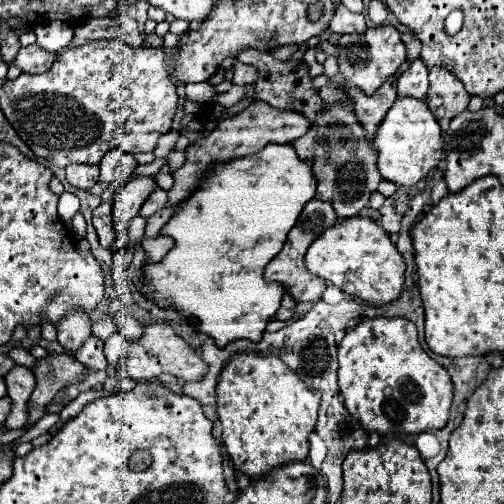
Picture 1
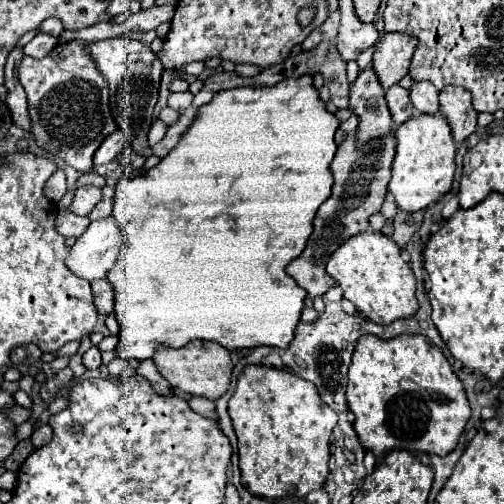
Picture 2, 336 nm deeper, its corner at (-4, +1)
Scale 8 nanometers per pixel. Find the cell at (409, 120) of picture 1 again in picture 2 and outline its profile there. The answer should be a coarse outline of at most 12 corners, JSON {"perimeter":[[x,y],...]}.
{"perimeter":[[442,115],[396,129],[388,191],[412,213],[446,195],[456,147]]}

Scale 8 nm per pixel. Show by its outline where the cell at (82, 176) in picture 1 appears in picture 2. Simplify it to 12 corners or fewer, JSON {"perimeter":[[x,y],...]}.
{"perimeter":[[94,185],[78,187],[72,213],[88,215],[102,191]]}

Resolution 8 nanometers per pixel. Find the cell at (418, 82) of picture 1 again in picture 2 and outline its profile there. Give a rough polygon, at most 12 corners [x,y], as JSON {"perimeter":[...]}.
{"perimeter":[[416,81],[410,89],[420,113],[438,111],[438,89],[430,81]]}

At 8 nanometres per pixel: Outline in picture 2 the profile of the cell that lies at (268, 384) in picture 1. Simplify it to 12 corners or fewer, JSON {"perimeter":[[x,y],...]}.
{"perimeter":[[248,365],[228,413],[244,489],[324,485],[338,417],[314,383]]}

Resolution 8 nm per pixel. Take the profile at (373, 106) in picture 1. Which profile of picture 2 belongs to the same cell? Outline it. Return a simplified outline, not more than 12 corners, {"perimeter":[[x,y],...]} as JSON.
{"perimeter":[[400,85],[386,89],[394,125],[414,115],[408,89]]}

